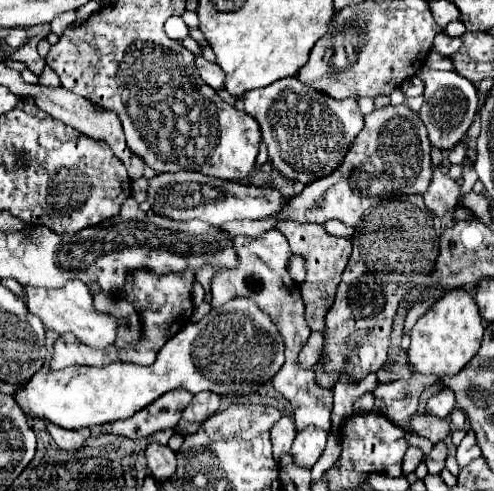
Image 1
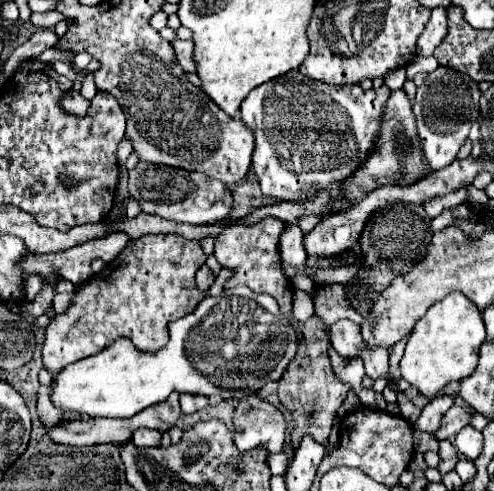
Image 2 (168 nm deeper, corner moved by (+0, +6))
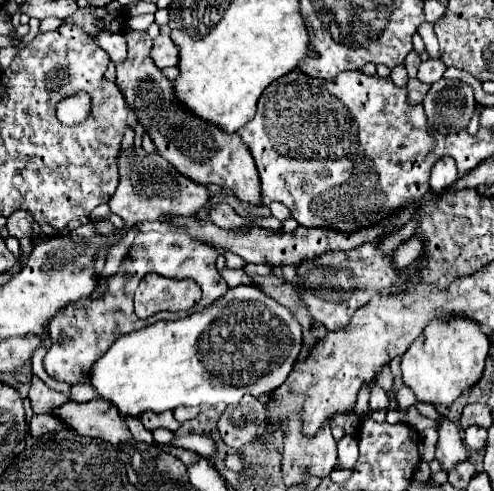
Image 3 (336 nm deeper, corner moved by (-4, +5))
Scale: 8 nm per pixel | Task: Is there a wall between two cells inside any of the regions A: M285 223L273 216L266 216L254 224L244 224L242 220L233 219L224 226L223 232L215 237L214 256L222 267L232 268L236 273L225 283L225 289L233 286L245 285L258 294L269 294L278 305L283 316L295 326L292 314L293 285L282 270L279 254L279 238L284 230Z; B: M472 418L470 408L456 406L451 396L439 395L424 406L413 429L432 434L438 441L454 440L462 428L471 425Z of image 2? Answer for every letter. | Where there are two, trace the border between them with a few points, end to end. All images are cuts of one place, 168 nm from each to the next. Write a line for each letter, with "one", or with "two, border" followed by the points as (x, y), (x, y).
A: one
B: two, border (453, 403), (443, 414), (436, 437)

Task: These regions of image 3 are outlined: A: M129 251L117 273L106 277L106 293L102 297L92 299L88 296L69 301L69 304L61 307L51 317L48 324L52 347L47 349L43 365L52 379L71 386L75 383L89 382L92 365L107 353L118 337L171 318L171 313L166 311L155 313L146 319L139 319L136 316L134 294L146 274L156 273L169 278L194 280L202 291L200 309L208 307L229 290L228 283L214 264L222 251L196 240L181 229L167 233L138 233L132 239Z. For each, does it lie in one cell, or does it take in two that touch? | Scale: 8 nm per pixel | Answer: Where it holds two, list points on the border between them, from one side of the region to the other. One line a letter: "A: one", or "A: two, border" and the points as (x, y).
A: one

